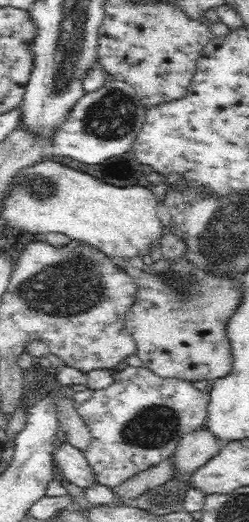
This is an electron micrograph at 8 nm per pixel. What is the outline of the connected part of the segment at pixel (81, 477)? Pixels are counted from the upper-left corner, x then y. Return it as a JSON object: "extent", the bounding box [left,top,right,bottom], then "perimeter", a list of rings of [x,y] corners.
{"extent":[54,442,96,490],"perimeter":[[[58,442],[54,448],[55,466],[59,469],[59,477],[79,488],[85,490],[92,487],[96,482],[93,469],[89,466],[84,452],[69,444],[69,442]]]}

